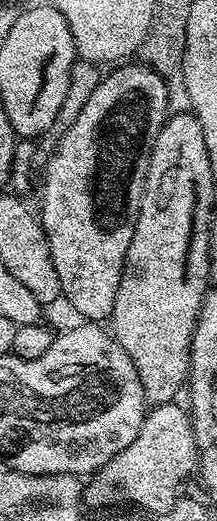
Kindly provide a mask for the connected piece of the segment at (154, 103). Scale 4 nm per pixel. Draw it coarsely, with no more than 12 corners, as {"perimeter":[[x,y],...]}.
{"perimeter":[[150,66],[91,92],[45,166],[64,301],[112,319],[155,136]]}

